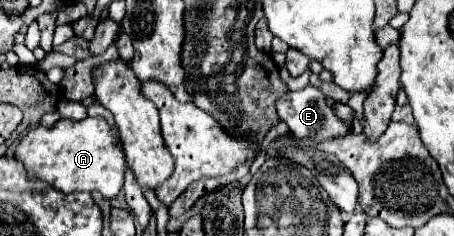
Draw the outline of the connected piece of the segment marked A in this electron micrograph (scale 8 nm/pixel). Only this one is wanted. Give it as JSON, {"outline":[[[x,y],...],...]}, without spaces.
{"outline":[[[60,118],[52,128],[32,128],[16,148],[16,158],[22,160],[30,178],[40,178],[64,194],[72,192],[102,192],[106,198],[116,198],[124,184],[126,156],[120,136],[112,134],[110,124],[102,118],[68,120]]]}

